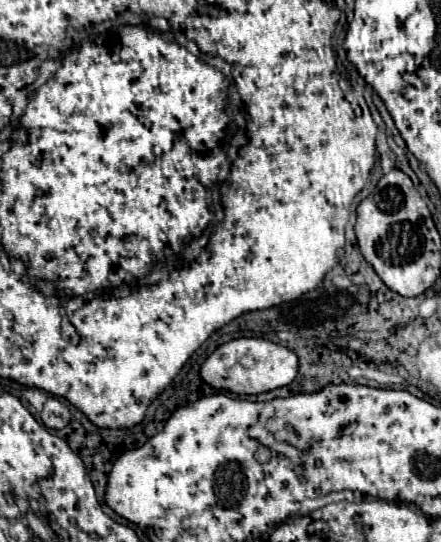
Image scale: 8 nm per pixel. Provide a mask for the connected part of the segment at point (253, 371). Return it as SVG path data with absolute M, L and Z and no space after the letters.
M233 339L217 347L201 367L201 379L215 389L227 389L237 395L255 395L285 387L297 377L299 359L283 345L265 339Z

